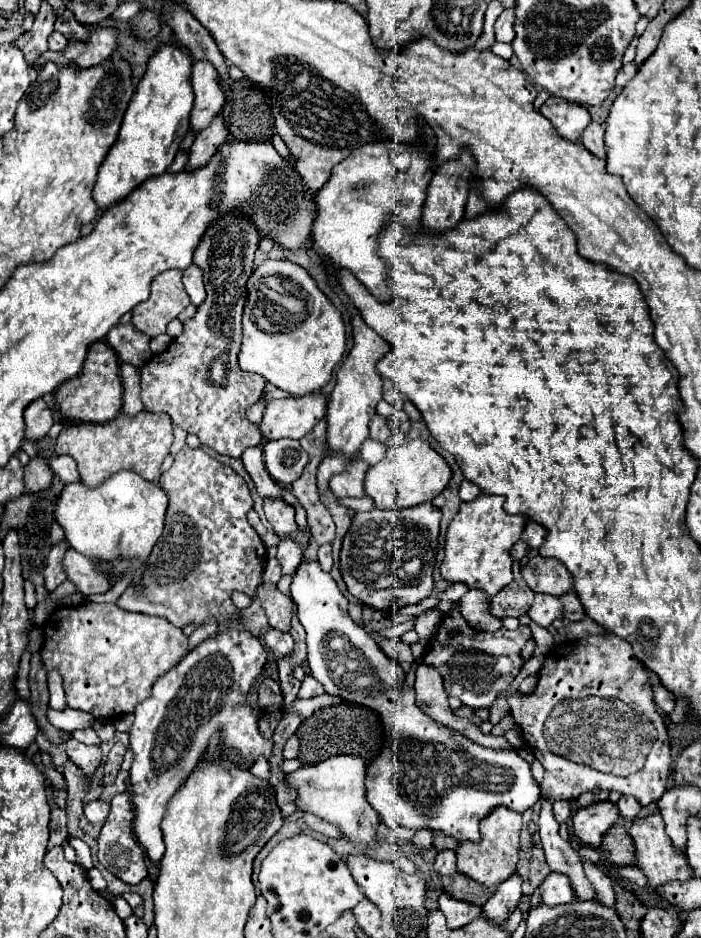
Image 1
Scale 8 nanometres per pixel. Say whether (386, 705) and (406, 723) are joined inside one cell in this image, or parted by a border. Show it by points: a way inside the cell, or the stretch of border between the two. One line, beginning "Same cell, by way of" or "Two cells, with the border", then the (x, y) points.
Same cell, by way of (398, 712)

